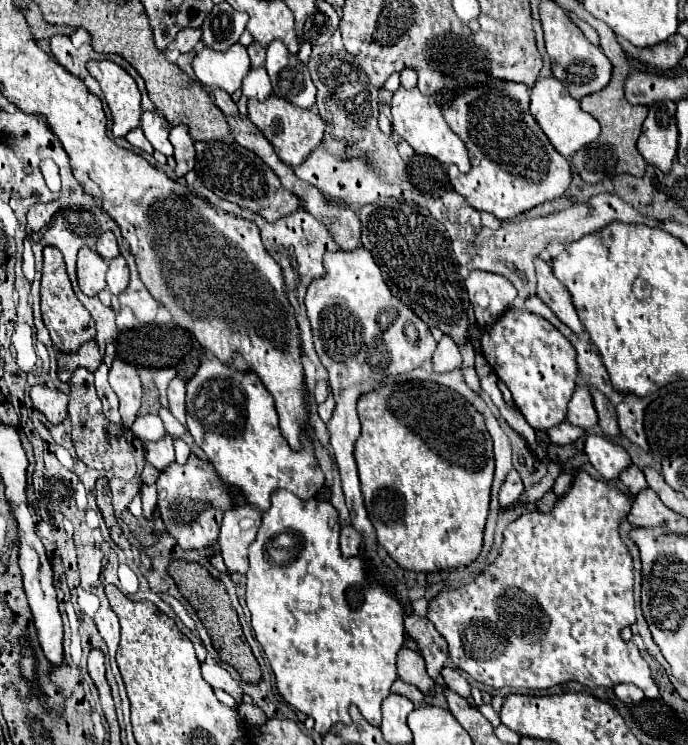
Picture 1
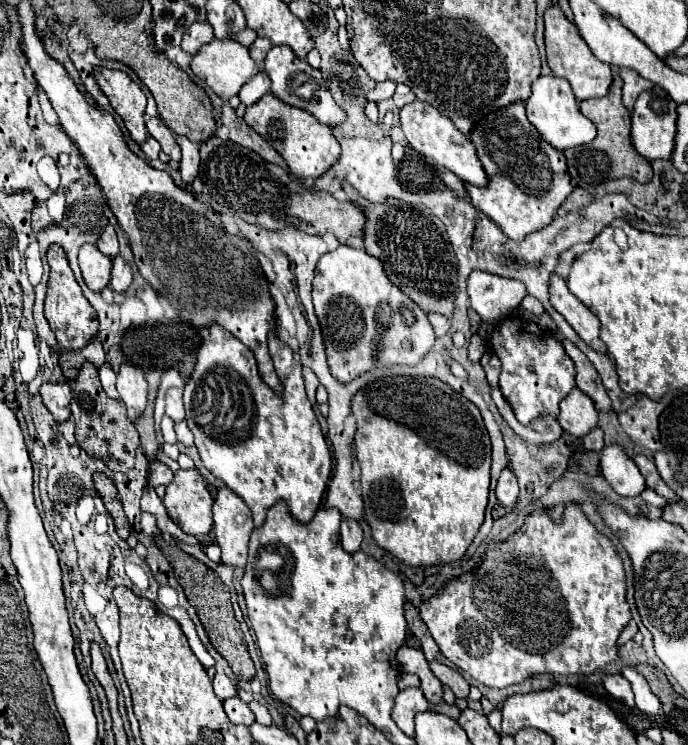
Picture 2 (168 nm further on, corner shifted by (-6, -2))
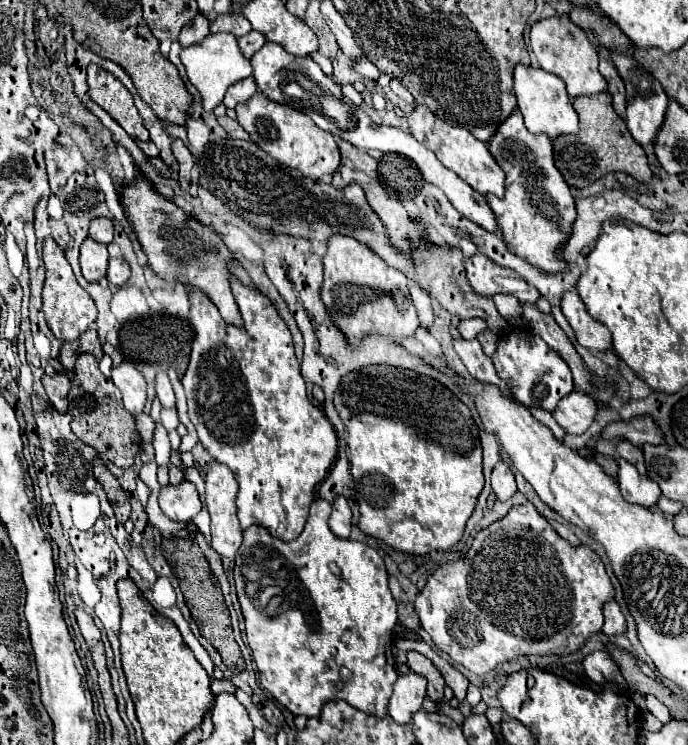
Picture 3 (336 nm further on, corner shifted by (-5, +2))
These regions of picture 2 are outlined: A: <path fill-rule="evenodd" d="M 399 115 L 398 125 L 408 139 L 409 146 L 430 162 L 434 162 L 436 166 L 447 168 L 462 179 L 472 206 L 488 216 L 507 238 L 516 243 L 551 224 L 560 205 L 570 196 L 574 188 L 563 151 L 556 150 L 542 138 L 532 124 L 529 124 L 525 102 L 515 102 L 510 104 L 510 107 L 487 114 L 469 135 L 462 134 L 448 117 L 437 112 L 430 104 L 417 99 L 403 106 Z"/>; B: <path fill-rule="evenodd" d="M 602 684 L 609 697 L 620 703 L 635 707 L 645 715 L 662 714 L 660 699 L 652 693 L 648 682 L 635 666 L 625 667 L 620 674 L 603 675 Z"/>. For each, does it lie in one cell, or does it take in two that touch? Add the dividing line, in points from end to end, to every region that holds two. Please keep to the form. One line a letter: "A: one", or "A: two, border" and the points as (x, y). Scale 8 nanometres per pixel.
A: two, border (469, 135), (488, 182), (485, 186), (465, 183)
B: two, border (620, 673), (631, 688), (635, 706)

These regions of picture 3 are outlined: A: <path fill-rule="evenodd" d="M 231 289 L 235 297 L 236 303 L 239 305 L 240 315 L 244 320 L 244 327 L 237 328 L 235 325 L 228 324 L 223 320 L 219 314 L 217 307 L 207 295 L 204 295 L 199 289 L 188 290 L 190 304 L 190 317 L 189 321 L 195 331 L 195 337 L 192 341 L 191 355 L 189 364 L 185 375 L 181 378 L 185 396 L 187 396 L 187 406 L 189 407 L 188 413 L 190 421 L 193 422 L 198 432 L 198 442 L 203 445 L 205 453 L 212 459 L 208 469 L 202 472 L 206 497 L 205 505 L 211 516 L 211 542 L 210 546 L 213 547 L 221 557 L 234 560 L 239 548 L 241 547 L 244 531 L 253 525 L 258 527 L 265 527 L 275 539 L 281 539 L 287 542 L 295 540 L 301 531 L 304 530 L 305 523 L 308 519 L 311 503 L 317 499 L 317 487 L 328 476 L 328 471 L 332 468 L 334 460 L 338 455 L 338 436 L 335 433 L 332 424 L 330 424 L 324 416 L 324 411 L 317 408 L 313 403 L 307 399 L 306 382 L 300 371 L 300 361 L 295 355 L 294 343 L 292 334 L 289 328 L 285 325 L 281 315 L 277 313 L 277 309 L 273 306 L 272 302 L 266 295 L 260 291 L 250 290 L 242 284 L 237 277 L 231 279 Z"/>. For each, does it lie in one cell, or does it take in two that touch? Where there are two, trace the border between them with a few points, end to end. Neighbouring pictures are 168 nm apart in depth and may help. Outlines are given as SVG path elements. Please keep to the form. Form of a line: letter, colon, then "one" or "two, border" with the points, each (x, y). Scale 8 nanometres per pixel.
A: two, border (212, 461), (224, 463), (236, 479), (236, 515), (243, 531)

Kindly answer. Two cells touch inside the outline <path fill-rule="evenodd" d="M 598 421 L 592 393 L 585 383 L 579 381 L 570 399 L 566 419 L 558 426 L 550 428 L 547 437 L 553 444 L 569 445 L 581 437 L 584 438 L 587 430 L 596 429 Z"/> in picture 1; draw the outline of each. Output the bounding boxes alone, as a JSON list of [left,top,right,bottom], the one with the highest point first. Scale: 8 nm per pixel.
[[565,381,598,432],[547,421,586,445]]

